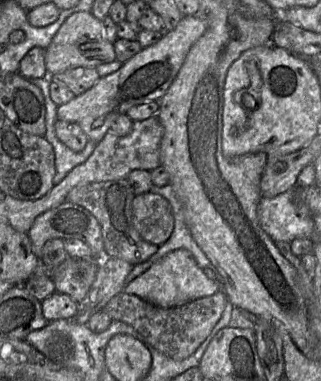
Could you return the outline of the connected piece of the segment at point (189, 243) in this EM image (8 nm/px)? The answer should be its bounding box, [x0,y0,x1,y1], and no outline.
[124,184,214,286]

